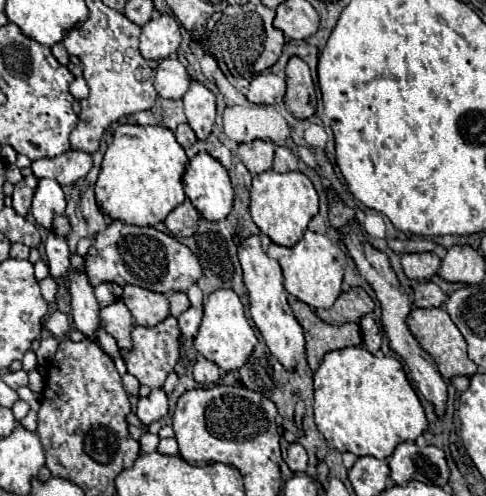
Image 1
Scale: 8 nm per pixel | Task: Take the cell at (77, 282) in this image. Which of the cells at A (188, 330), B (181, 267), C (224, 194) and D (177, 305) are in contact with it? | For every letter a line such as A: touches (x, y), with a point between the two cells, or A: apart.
A: apart
B: touches (86, 278)
C: apart
D: apart

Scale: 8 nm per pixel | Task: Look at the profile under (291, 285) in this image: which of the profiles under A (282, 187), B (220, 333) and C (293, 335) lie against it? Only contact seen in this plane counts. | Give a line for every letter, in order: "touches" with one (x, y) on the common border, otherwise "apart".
A: touches (292, 244)
B: apart
C: touches (284, 286)

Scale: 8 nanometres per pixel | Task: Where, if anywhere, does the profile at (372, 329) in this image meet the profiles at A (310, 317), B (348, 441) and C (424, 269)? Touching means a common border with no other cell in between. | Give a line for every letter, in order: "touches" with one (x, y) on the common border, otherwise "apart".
A: touches (360, 333)
B: touches (370, 351)
C: apart

